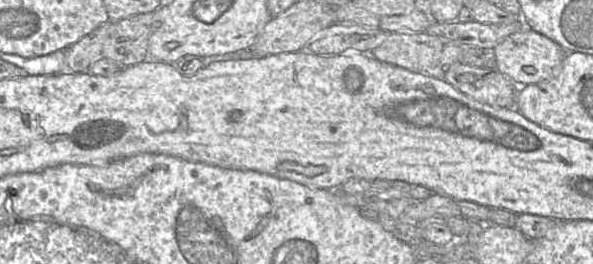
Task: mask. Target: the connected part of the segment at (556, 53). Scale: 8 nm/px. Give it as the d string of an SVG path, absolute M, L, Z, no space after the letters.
M534 31L514 33L494 47L495 68L519 85L528 85L557 76L567 54L559 44Z

